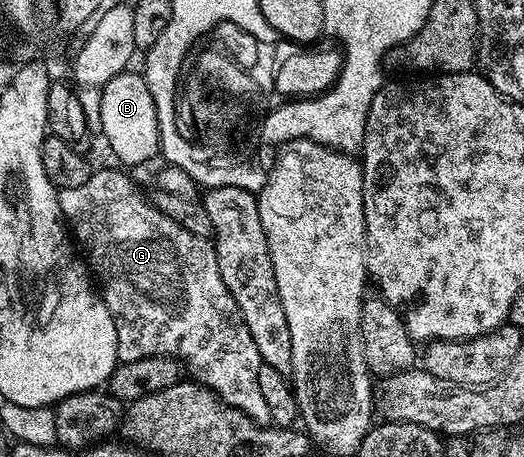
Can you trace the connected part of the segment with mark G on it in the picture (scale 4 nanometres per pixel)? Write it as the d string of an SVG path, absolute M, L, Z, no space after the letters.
M94 170L83 185L59 191L64 222L76 242L85 246L89 254L88 266L99 283L101 278L103 298L109 306L109 312L113 314L117 330L118 360L126 363L152 355L169 355L180 361L184 370L193 374L190 376L196 382L211 388L224 403L247 413L247 417L259 424L268 424L267 405L259 389L259 369L262 365L259 349L255 349L255 341L251 341L251 333L247 333L247 325L235 297L231 297L227 285L223 285L212 242L183 229L181 223L163 214L124 175L124 170L118 170Z

